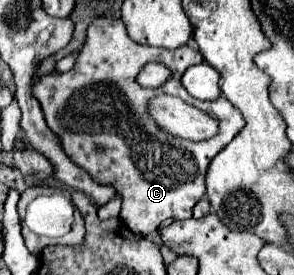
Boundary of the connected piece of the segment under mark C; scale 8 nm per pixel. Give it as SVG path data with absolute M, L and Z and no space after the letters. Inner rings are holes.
M99 17L99 19L93 19L93 23L89 25L87 41L85 41L83 49L79 51L75 67L69 73L61 73L61 75L57 75L57 73L39 75L39 79L33 87L33 95L39 99L39 103L43 107L45 121L51 127L51 131L61 137L61 145L63 145L65 153L79 167L89 171L89 175L93 179L97 179L99 183L113 183L117 187L117 191L121 191L121 195L125 197L123 209L121 209L121 221L125 223L125 227L129 227L137 235L143 235L143 237L151 235L167 219L173 219L173 221L189 219L193 205L205 195L205 171L207 171L211 159L227 143L231 143L231 139L245 127L243 115L223 97L217 101L201 101L201 99L195 99L193 95L189 95L187 89L181 85L181 75L185 73L185 69L191 65L199 65L199 63L203 63L203 55L193 47L185 45L179 49L157 49L157 47L137 45L129 39L129 35L125 31L125 23L121 19ZM149 61L159 61L173 71L171 81L167 81L163 85L163 89L161 87L143 89L135 81L137 73ZM157 95L181 97L189 105L211 115L219 123L219 133L207 141L187 141L187 139L177 139L165 131L159 131L159 127L153 123L153 119L147 113L149 99L153 99Z

